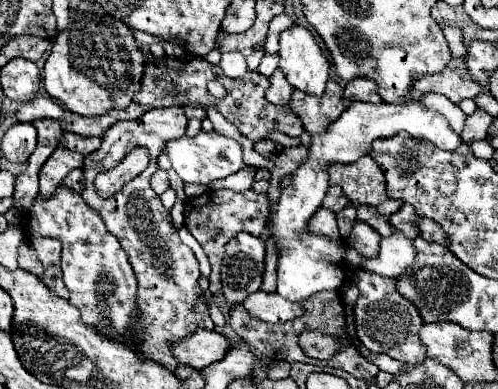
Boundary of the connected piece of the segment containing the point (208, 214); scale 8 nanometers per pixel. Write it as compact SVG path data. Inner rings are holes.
M209 190L197 198L185 200L185 228L193 234L193 238L203 246L209 262L211 262L211 276L209 276L209 290L217 294L221 290L219 282L219 268L225 252L225 244L231 236L245 230L253 236L259 236L269 218L269 200L267 194L257 194L253 190L233 192L233 190Z

